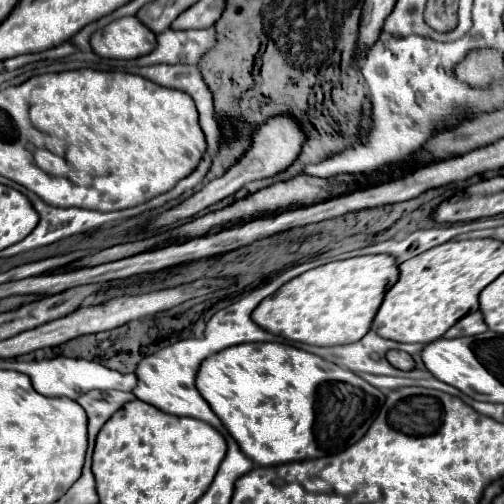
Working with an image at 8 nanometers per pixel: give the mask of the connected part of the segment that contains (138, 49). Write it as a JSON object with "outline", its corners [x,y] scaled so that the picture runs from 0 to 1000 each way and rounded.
{"outline":[[[250,32],[194,60],[183,71],[179,87],[194,111],[262,119],[298,107],[310,95],[313,79],[310,63],[290,56],[290,48],[282,48],[270,32]]]}

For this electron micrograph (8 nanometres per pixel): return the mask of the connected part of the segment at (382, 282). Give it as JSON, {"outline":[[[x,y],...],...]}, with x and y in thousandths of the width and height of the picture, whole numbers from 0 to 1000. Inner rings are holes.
{"outline":[[[774,504],[706,508],[651,520],[579,552],[560,571],[552,571],[552,579],[528,587],[528,595],[504,611],[500,635],[528,659],[619,687],[710,679],[734,655],[738,631],[786,552],[790,528]]]}

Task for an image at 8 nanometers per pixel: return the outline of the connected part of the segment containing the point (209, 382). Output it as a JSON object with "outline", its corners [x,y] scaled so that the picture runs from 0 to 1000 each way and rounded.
{"outline":[[[556,679],[456,687],[413,706],[393,734],[389,770],[480,897],[520,925],[635,909],[698,885],[726,861],[766,790],[702,738]]]}

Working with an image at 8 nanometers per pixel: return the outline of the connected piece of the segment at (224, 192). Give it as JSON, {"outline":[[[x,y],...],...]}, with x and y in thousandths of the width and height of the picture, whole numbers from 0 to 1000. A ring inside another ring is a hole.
{"outline":[[[556,226],[556,230],[536,230],[524,246],[508,250],[504,254],[504,266],[496,270],[496,294],[488,294],[488,302],[480,306],[480,313],[468,317],[468,325],[460,325],[444,349],[413,361],[397,381],[389,381],[385,389],[377,389],[373,397],[365,397],[357,409],[310,429],[294,448],[290,456],[302,456],[302,452],[317,452],[317,448],[333,448],[349,437],[369,437],[369,433],[381,433],[385,425],[433,405],[440,393],[464,385],[468,377],[476,377],[484,365],[500,361],[500,357],[524,357],[524,353],[540,353],[548,349],[552,341],[563,341],[571,329],[579,329],[599,298],[607,282],[607,266],[599,262],[599,250],[591,246],[591,238],[575,226]]]}

